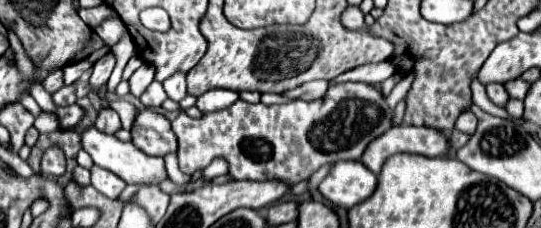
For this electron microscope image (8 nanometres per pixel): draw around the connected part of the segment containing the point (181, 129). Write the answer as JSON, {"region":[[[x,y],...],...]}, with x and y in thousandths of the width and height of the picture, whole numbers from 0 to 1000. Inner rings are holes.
{"region":[[[632,360],[610,377],[606,412],[595,439],[580,447],[543,439],[518,465],[492,465],[484,447],[455,456],[451,439],[436,439],[414,482],[377,500],[370,526],[359,526],[344,491],[333,491],[333,509],[318,535],[318,570],[329,605],[333,746],[348,772],[377,746],[396,693],[414,693],[421,711],[421,763],[433,789],[525,789],[525,807],[543,816],[573,781],[599,719],[617,719],[625,702],[665,702],[677,640],[728,553],[725,518],[728,491],[721,482],[699,377],[677,360]]]}

